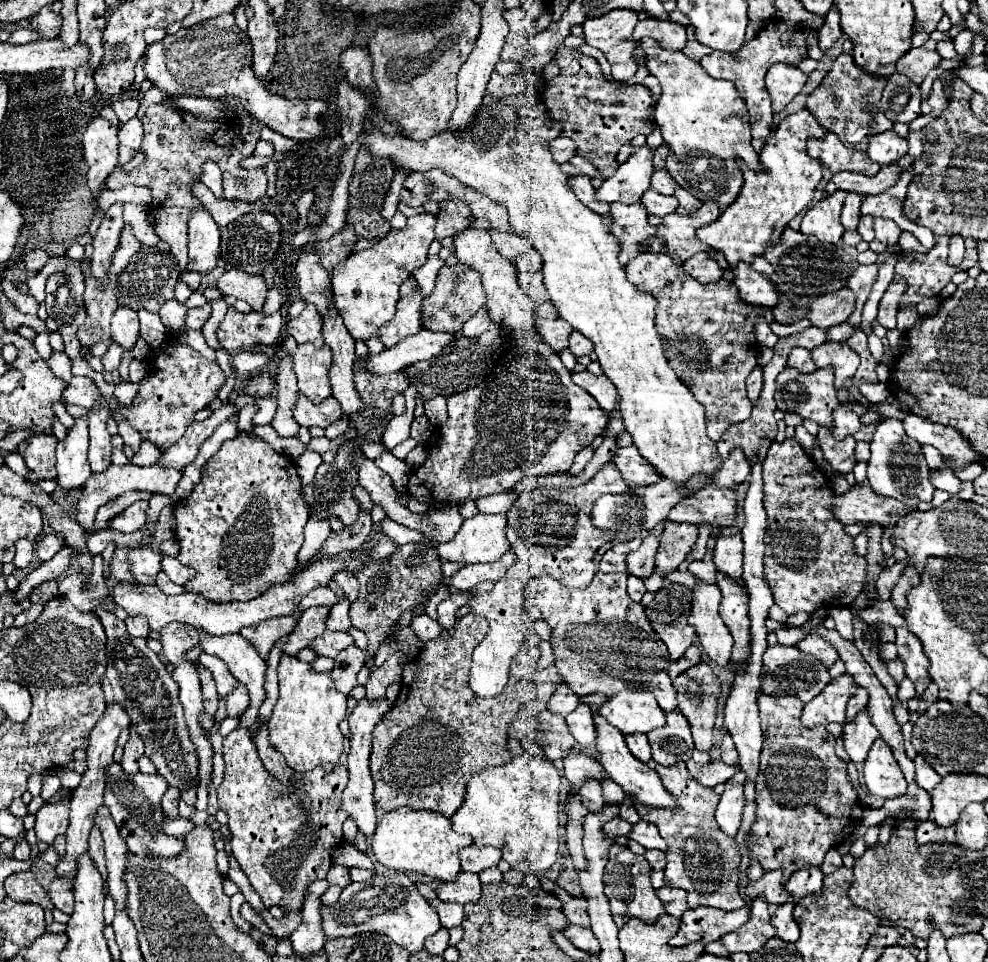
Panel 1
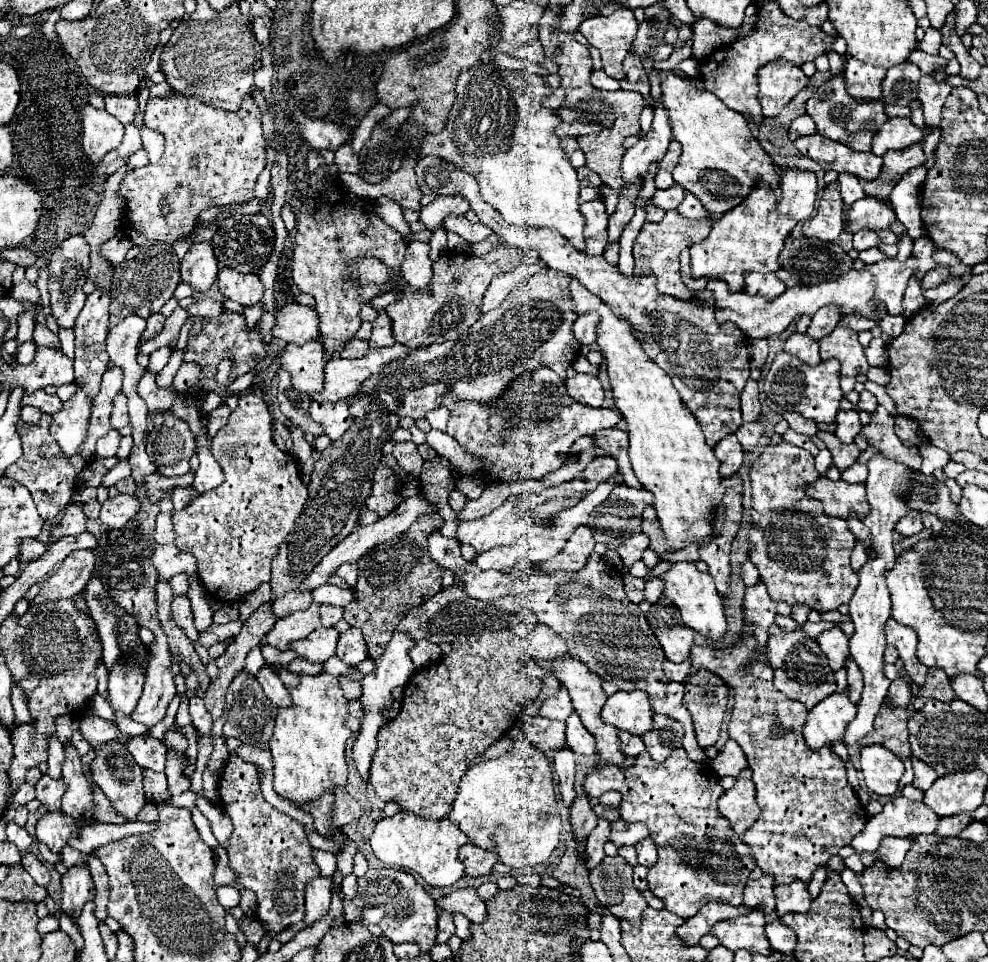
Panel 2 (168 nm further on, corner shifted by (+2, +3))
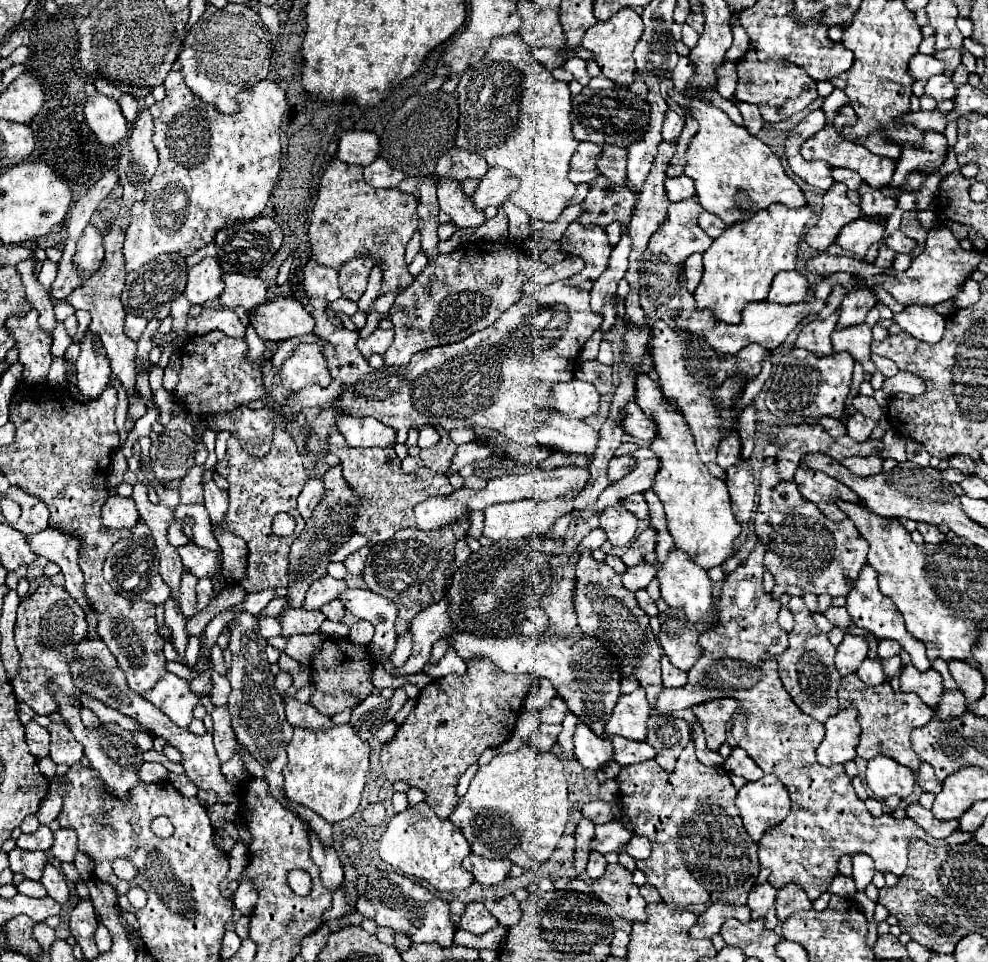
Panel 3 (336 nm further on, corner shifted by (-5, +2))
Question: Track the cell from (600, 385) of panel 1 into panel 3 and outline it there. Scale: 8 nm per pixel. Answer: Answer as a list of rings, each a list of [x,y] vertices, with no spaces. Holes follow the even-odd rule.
[[[572,379],[568,383],[556,383],[552,387],[550,405],[574,419],[586,419],[588,415],[594,415],[600,407],[600,393],[596,387],[588,381]]]

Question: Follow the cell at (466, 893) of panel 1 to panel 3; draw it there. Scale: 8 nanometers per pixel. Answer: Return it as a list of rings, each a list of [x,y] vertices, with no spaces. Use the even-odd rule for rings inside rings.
[[[468,903],[466,905],[466,911],[462,913],[462,919],[460,919],[460,929],[466,929],[470,933],[486,933],[490,929],[494,929],[498,925],[496,917],[484,907],[484,903]]]

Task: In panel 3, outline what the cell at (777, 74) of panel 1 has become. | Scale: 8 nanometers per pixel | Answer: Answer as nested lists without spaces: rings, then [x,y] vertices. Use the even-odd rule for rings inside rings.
[[[750,49],[736,65],[738,71],[738,87],[736,87],[736,99],[738,101],[746,101],[746,103],[754,103],[760,107],[760,113],[764,117],[764,121],[768,123],[778,123],[782,119],[788,119],[790,115],[806,109],[816,97],[816,83],[814,79],[810,79],[810,75],[790,63],[790,61],[758,61],[754,51]]]

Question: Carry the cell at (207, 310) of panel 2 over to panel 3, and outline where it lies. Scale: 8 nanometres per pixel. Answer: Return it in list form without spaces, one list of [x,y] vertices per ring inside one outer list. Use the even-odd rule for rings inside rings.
[[[204,307],[200,315],[188,317],[186,331],[192,337],[204,335],[212,329],[220,329],[232,337],[244,337],[244,331],[246,331],[246,327],[240,323],[238,315],[232,309],[224,309],[224,307]]]

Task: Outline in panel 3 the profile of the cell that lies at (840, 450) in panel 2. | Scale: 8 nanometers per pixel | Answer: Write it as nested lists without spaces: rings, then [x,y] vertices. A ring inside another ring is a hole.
[[[878,453],[876,455],[868,455],[868,457],[860,457],[860,455],[844,457],[840,463],[844,467],[848,467],[858,477],[870,477],[870,475],[876,475],[876,473],[882,471],[882,459],[880,459]]]

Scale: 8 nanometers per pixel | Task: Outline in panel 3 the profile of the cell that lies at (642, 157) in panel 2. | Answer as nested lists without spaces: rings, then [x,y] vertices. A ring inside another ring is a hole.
[[[668,109],[666,111],[666,119],[664,119],[664,129],[662,129],[662,137],[678,137],[680,135],[680,131],[682,131],[682,127],[684,127],[684,119],[680,119],[680,115],[678,113],[674,113],[672,109]]]

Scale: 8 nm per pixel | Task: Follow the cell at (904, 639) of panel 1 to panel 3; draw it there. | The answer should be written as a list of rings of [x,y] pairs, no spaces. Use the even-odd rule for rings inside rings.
[[[864,565],[860,569],[860,575],[856,579],[856,585],[854,589],[850,591],[850,595],[846,597],[846,609],[850,613],[850,617],[854,619],[854,623],[858,627],[864,627],[868,629],[876,639],[892,639],[892,641],[898,641],[902,645],[902,649],[910,655],[912,659],[912,665],[918,669],[918,671],[928,671],[930,669],[930,661],[926,657],[926,647],[924,643],[920,643],[920,639],[914,639],[914,635],[910,635],[904,627],[904,619],[902,619],[902,613],[898,613],[898,609],[894,607],[894,603],[890,599],[886,599],[886,595],[880,593],[878,589],[878,579],[876,579],[876,571],[870,567],[870,565]]]

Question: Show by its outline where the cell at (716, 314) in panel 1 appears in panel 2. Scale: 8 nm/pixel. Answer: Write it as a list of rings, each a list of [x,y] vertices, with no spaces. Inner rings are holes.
[[[423,156],[417,162],[417,182],[423,194],[461,194],[469,200],[471,210],[479,216],[479,220],[489,226],[495,234],[503,236],[509,246],[533,248],[541,254],[541,260],[567,276],[577,278],[591,294],[603,298],[619,314],[619,318],[627,318],[631,326],[635,326],[635,338],[643,342],[643,350],[649,354],[651,362],[663,368],[663,372],[673,380],[675,390],[683,398],[683,404],[695,414],[707,444],[713,448],[721,438],[733,434],[741,426],[741,410],[739,396],[743,392],[745,382],[749,380],[749,354],[747,354],[747,336],[733,326],[731,322],[717,324],[715,308],[711,300],[711,292],[703,290],[703,300],[683,302],[673,296],[663,296],[655,290],[655,276],[633,276],[625,278],[617,266],[611,266],[603,256],[587,256],[575,250],[557,230],[525,226],[525,232],[515,232],[503,216],[489,206],[481,194],[475,178],[459,166],[451,162],[443,162],[443,158]]]

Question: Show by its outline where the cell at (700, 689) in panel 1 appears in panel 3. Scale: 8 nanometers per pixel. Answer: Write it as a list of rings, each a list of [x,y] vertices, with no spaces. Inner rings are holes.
[[[730,697],[704,701],[704,703],[698,703],[692,707],[698,721],[704,727],[708,749],[718,751],[720,745],[726,741],[726,729],[728,729],[728,723],[730,723],[736,707],[738,707],[738,701],[730,699]]]

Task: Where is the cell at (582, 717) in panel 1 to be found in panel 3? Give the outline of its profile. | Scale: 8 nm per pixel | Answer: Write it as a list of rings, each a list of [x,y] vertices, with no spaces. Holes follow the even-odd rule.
[[[578,723],[574,733],[574,755],[586,769],[596,771],[612,761],[612,743],[596,737],[596,733],[584,723]]]

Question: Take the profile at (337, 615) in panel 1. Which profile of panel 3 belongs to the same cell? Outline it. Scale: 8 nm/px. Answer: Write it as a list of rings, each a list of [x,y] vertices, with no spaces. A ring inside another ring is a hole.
[[[338,599],[326,603],[320,611],[322,611],[330,621],[342,621],[342,617],[344,617],[344,605],[342,605]]]

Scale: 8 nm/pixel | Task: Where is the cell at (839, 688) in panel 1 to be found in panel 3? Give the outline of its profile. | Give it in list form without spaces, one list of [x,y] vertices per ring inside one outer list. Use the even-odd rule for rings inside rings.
[[[852,707],[840,709],[834,717],[828,717],[826,721],[824,741],[816,749],[818,763],[830,767],[854,759],[858,737],[860,737],[858,711]]]

